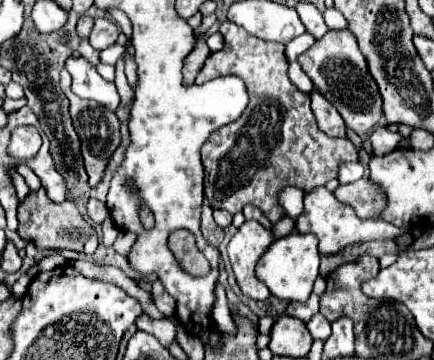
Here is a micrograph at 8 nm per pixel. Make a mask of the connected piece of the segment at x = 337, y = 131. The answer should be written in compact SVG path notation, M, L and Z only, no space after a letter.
M316 89L310 93L310 97L312 97L312 111L314 111L314 117L318 121L318 127L332 137L346 137L344 119L334 109L334 105Z

